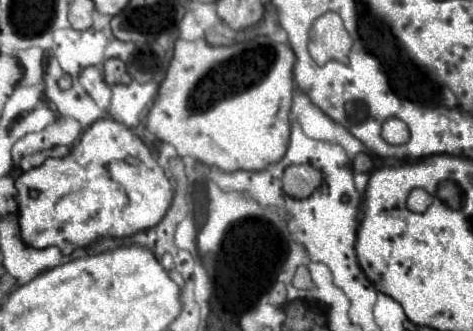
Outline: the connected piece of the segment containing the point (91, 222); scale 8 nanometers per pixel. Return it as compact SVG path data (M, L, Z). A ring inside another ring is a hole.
M99 119L85 129L77 149L65 159L47 159L41 167L23 173L17 181L21 237L31 247L59 247L65 255L73 247L87 247L97 237L129 237L137 231L155 227L173 203L173 187L163 167L153 159L147 145L123 123Z

